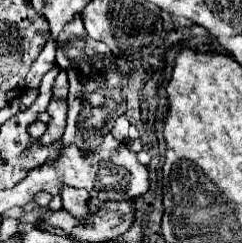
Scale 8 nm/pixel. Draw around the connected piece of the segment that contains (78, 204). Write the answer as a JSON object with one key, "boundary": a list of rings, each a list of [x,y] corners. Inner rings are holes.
{"boundary":[[[64,187],[62,189],[62,203],[64,203],[64,209],[74,215],[78,221],[86,219],[90,209],[88,209],[88,191],[86,189],[74,189],[74,187]]]}

